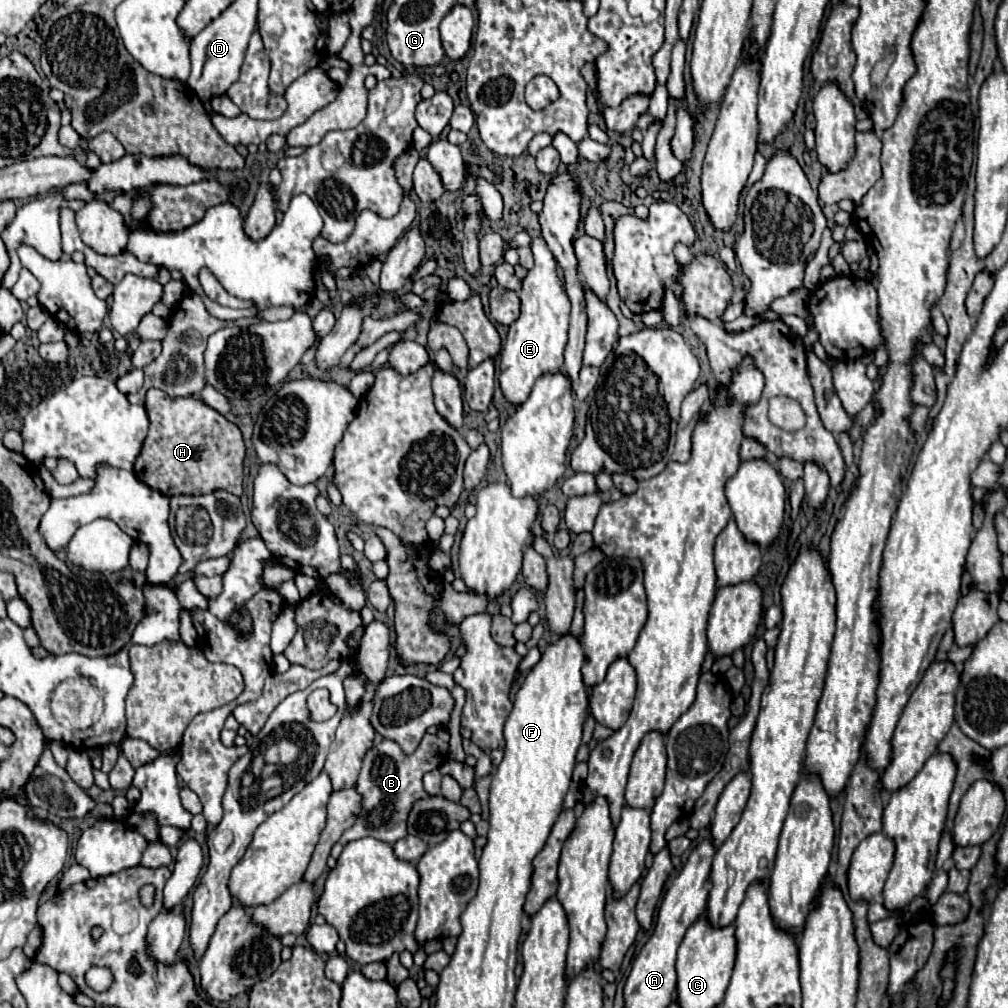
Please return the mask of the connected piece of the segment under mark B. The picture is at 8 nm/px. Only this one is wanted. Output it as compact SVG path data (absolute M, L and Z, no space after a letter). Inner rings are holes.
M439 729L437 735L425 735L421 745L411 753L401 753L401 747L395 741L383 739L379 745L371 747L363 759L363 769L357 779L357 791L363 797L363 809L357 817L357 823L347 829L341 837L341 845L357 841L361 837L375 837L385 843L397 843L407 835L407 817L409 809L419 799L429 797L423 789L423 775L437 769L449 757L449 731Z

